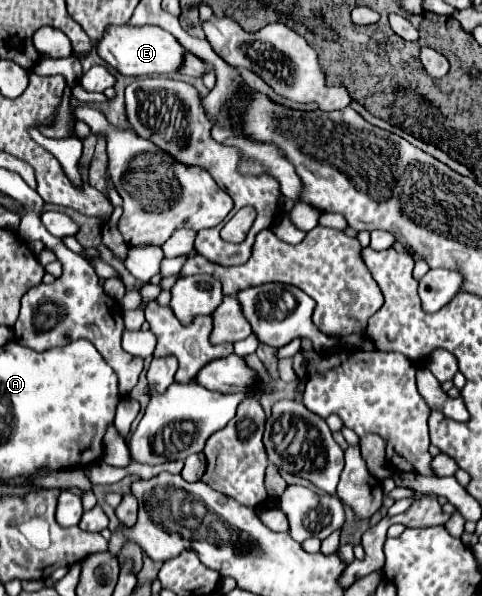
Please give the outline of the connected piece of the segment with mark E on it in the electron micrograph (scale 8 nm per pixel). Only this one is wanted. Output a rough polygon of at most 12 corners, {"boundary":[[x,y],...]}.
{"boundary":[[110,25],[96,43],[122,75],[174,73],[182,45],[164,29]]}

